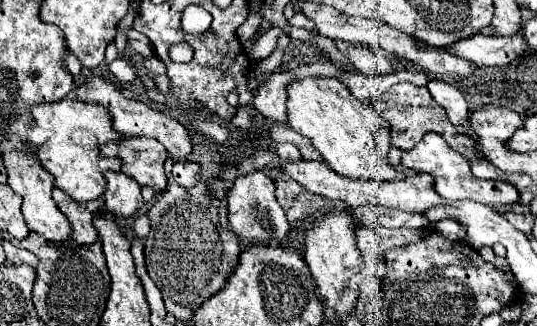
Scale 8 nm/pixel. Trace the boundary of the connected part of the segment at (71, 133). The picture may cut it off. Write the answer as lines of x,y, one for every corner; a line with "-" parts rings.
71,96
51,104
37,104
31,108
35,122
49,134
49,138
37,148
37,158
47,172
53,174
55,186
61,188
77,202
89,202
105,192
105,172
121,170
119,158
101,158
97,146
103,142
113,142
123,138
111,130
111,120
107,112
97,104
85,104

